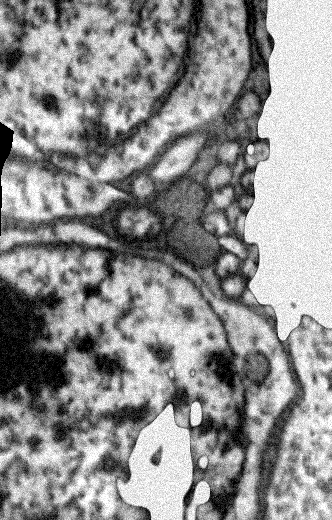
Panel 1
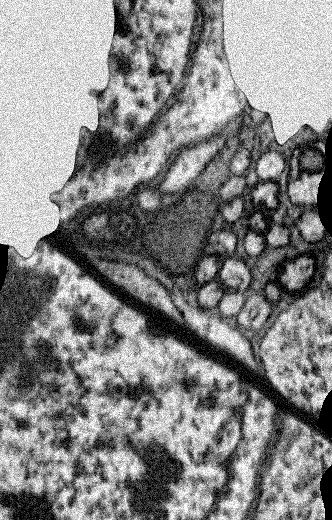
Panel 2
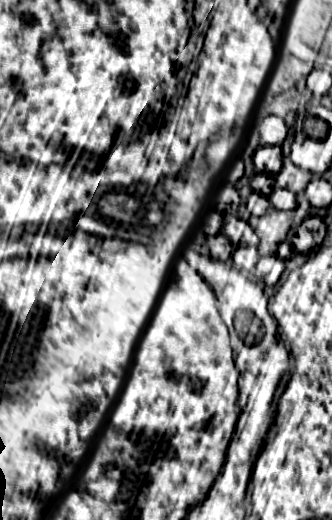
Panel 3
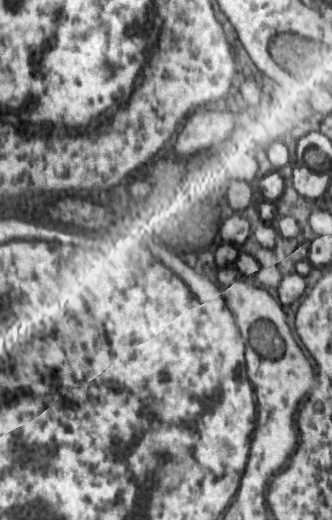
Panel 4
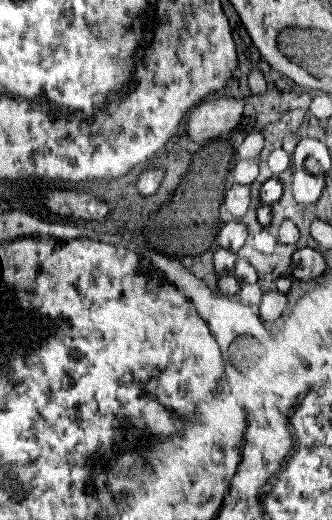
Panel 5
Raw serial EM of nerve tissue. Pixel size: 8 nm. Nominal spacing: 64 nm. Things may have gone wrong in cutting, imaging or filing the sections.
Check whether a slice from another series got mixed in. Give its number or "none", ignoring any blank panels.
none

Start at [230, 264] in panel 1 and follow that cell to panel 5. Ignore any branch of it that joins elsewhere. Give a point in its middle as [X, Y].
[224, 261]

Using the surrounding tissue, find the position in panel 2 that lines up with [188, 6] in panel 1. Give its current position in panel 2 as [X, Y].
[199, 18]

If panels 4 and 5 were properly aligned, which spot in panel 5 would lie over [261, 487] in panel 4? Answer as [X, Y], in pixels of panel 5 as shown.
[253, 490]

